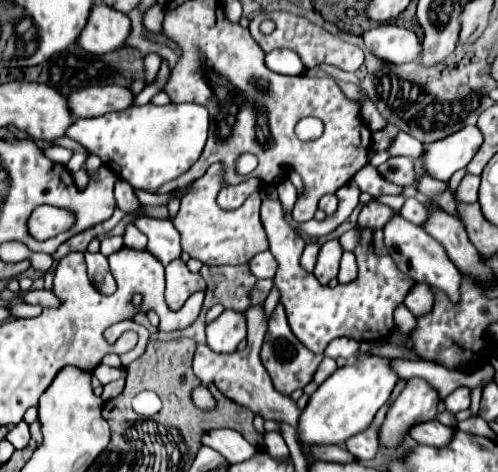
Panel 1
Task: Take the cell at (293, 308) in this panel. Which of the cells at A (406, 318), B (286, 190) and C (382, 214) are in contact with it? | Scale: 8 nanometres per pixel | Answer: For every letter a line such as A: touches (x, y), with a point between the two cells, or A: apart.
A: touches (393, 315)
B: touches (281, 206)
C: touches (370, 227)

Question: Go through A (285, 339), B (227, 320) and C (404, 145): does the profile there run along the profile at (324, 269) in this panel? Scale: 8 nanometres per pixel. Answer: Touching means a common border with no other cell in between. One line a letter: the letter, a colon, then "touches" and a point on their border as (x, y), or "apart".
A: apart
B: apart
C: apart

